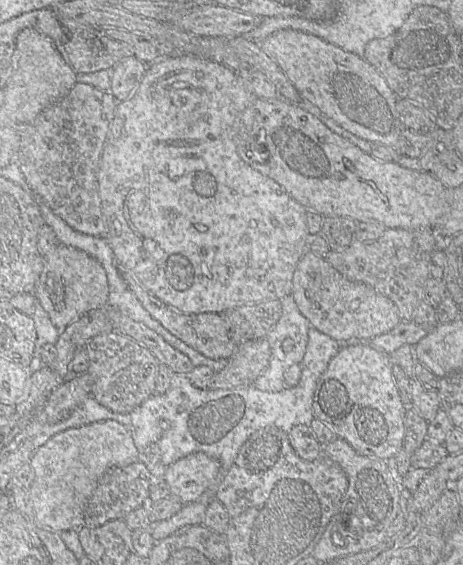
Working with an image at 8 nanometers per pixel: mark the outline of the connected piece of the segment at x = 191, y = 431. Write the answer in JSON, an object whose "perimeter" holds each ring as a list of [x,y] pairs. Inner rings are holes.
{"perimeter":[[[310,325],[308,330],[308,343],[303,360],[300,363],[301,377],[298,384],[294,387],[286,387],[279,392],[261,391],[255,386],[245,386],[233,389],[199,389],[195,387],[188,374],[175,373],[171,379],[170,387],[163,394],[154,393],[146,399],[141,405],[133,409],[130,413],[116,413],[98,403],[93,397],[87,398],[84,403],[77,408],[74,413],[66,420],[55,424],[45,425],[42,431],[34,438],[34,446],[36,450],[44,445],[53,435],[63,432],[67,429],[78,428],[95,422],[104,420],[115,420],[123,424],[132,435],[136,448],[138,450],[138,458],[154,480],[165,476],[166,468],[186,457],[189,454],[203,452],[214,460],[218,461],[222,471],[222,479],[230,470],[237,454],[246,440],[257,430],[266,426],[276,426],[281,430],[289,433],[296,425],[310,425],[315,418],[313,413],[313,400],[318,382],[326,371],[329,362],[340,351],[342,344],[332,337],[320,332],[318,329]],[[168,420],[169,429],[163,430],[160,421]],[[152,444],[157,444],[160,449],[160,457],[149,454],[147,457],[145,450]]]}

